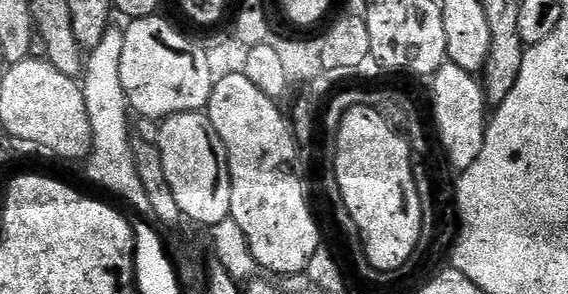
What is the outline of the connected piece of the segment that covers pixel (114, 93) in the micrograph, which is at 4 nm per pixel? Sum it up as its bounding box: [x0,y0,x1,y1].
[81,27,150,215]

